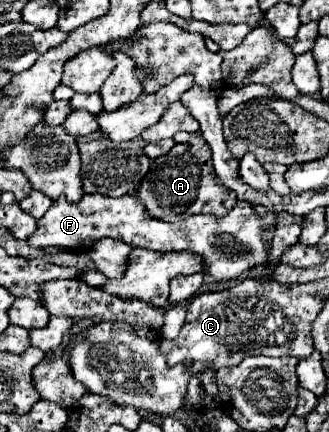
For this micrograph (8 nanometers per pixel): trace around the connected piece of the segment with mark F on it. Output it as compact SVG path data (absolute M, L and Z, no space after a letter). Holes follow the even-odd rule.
M85 193L79 203L69 203L65 197L59 197L53 201L53 207L49 207L43 219L37 221L37 229L27 239L27 243L33 249L59 247L65 251L85 253L87 249L91 249L93 243L97 243L103 237L121 239L133 247L153 249L163 253L167 251L197 253L205 259L205 269L211 273L215 281L237 279L239 275L251 271L253 267L265 267L269 259L263 217L247 201L237 201L237 205L223 217L193 215L183 221L165 223L161 219L151 217L135 195L123 195L113 199L99 193L95 195ZM233 243L237 245L237 249L227 253L225 249L229 249L229 245Z

